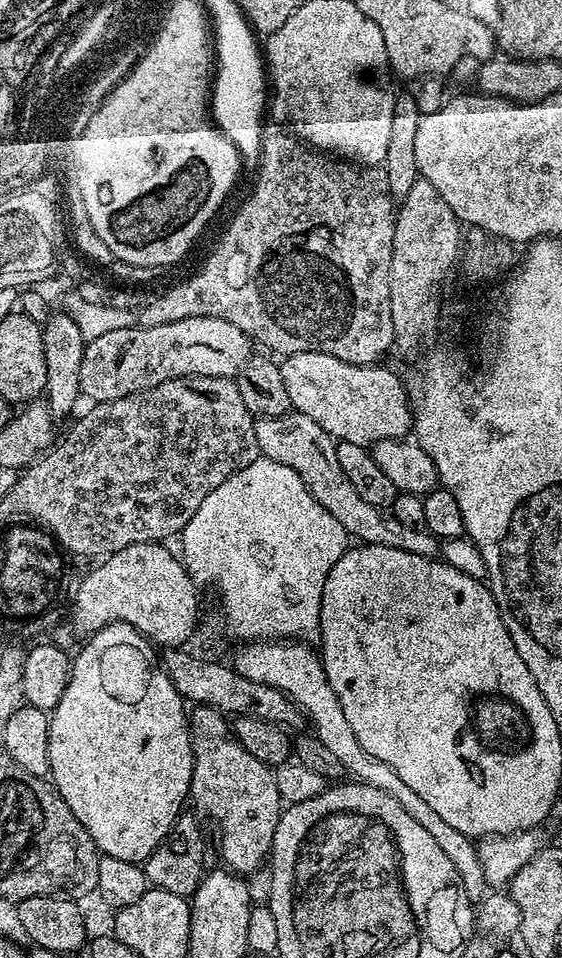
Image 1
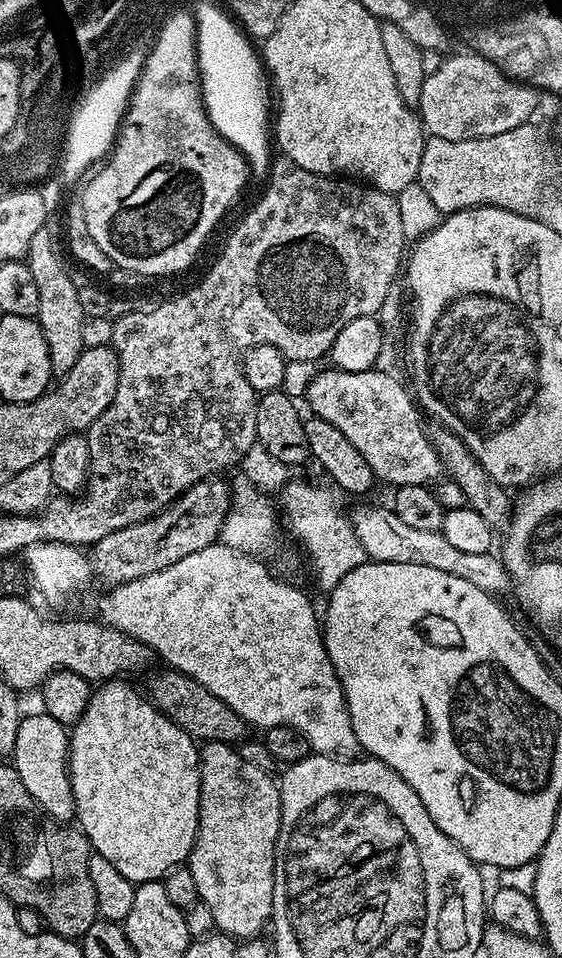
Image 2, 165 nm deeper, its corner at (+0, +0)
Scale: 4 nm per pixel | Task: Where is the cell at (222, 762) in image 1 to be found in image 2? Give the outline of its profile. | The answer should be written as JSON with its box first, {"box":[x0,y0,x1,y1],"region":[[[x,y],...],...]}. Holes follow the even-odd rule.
{"box":[186,741,280,942],"region":[[[207,741],[200,748],[200,817],[198,818],[198,830],[196,831],[196,841],[192,847],[192,852],[188,855],[186,866],[194,878],[196,895],[199,903],[208,907],[208,912],[212,915],[212,920],[217,924],[219,931],[225,936],[232,937],[237,942],[247,941],[261,935],[260,931],[265,931],[266,925],[272,919],[272,903],[274,902],[274,870],[278,866],[278,849],[276,839],[280,829],[280,785],[275,779],[271,780],[268,772],[258,770],[250,766],[241,758],[239,751],[231,744],[222,742]]]}

